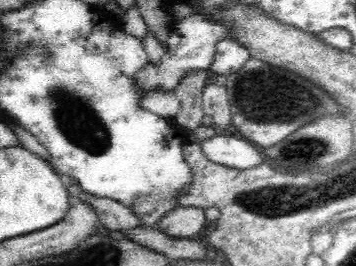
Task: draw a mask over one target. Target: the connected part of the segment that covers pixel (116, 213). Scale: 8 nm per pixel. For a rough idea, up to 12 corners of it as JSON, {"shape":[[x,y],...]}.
{"shape":[[84,192],[79,199],[115,235],[143,226],[129,207]]}

